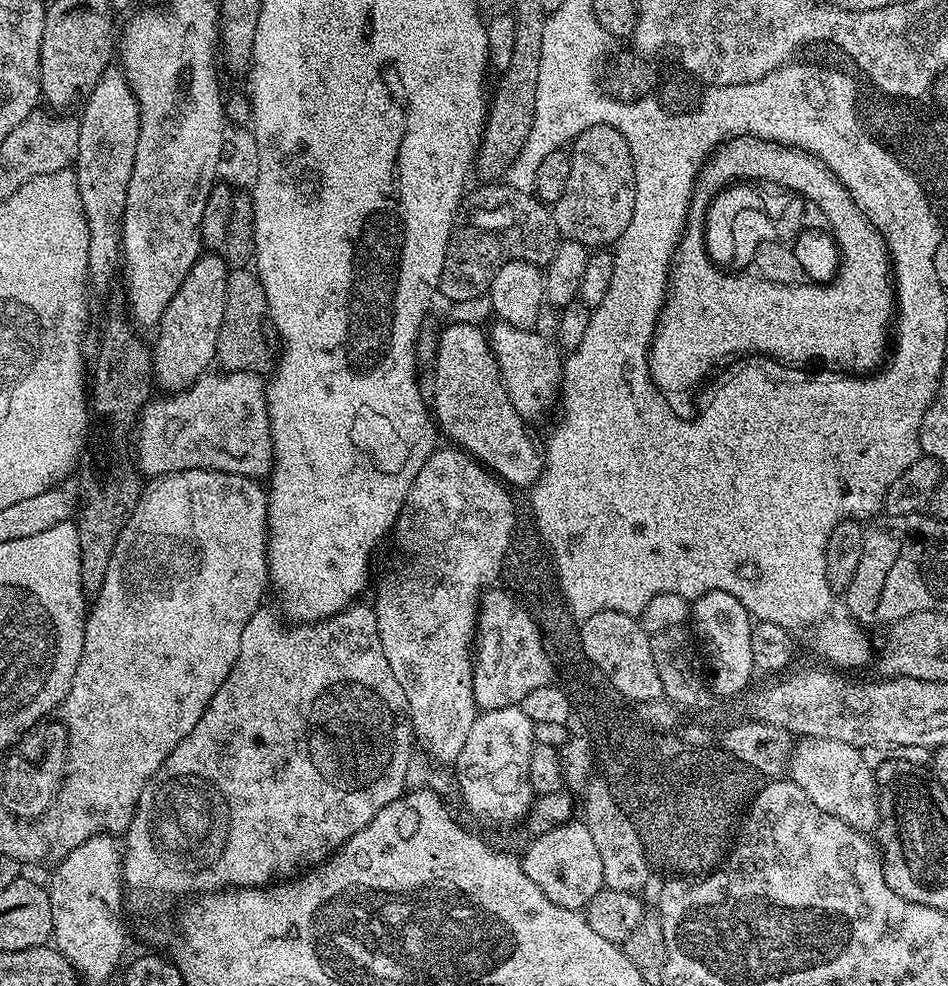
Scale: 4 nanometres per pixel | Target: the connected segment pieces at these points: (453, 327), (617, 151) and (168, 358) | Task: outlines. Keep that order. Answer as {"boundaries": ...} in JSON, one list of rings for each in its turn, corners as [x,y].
{"boundaries":[[[[448,322],[441,327],[436,337],[436,362],[430,372],[436,391],[432,400],[430,396],[431,406],[436,407],[434,420],[440,423],[453,445],[480,461],[505,485],[528,490],[544,472],[544,458],[528,433],[529,425],[510,402],[492,346],[481,330],[477,325],[459,322]]],[[[605,124],[590,126],[585,132],[579,132],[570,145],[570,178],[566,182],[564,192],[558,198],[558,202],[551,209],[553,218],[565,240],[573,240],[583,244],[589,250],[600,250],[605,246],[615,245],[616,241],[630,226],[630,218],[634,214],[634,194],[636,183],[634,182],[634,162],[632,151],[622,134]]],[[[201,254],[190,266],[190,274],[178,286],[178,294],[170,298],[155,329],[156,345],[151,345],[152,374],[164,390],[187,388],[213,367],[218,346],[218,332],[222,327],[226,305],[226,286],[230,269],[223,255]]]]}

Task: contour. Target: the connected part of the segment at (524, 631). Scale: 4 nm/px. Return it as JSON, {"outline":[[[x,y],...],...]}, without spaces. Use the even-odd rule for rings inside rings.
{"outline":[[[498,586],[489,587],[480,597],[474,637],[472,690],[477,709],[489,712],[511,704],[519,705],[520,700],[526,698],[526,694],[530,694],[530,690],[538,690],[538,686],[553,683],[552,664],[554,664],[553,657],[547,657],[541,652],[539,636],[532,628],[532,623],[529,623],[528,617],[519,612],[508,596],[499,594]]]}

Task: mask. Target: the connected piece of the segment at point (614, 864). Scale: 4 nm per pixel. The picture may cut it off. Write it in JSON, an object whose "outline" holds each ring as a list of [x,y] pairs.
{"outline":[[[593,779],[583,789],[582,795],[584,795],[582,822],[586,830],[590,830],[591,836],[594,837],[594,846],[598,850],[598,855],[602,857],[604,887],[637,894],[643,893],[643,888],[648,884],[650,860],[638,838],[638,830],[634,830],[634,822],[626,818],[622,806],[618,806],[614,794],[608,789],[603,779]]]}

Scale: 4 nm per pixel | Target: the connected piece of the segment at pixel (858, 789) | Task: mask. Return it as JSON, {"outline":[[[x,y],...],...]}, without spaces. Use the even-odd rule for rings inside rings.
{"outline":[[[805,736],[793,743],[786,772],[796,785],[806,790],[806,798],[810,798],[818,810],[826,810],[826,814],[834,814],[834,818],[849,824],[856,831],[867,833],[875,829],[878,804],[874,768],[864,761],[864,756],[861,749],[846,746],[846,742]]]}

